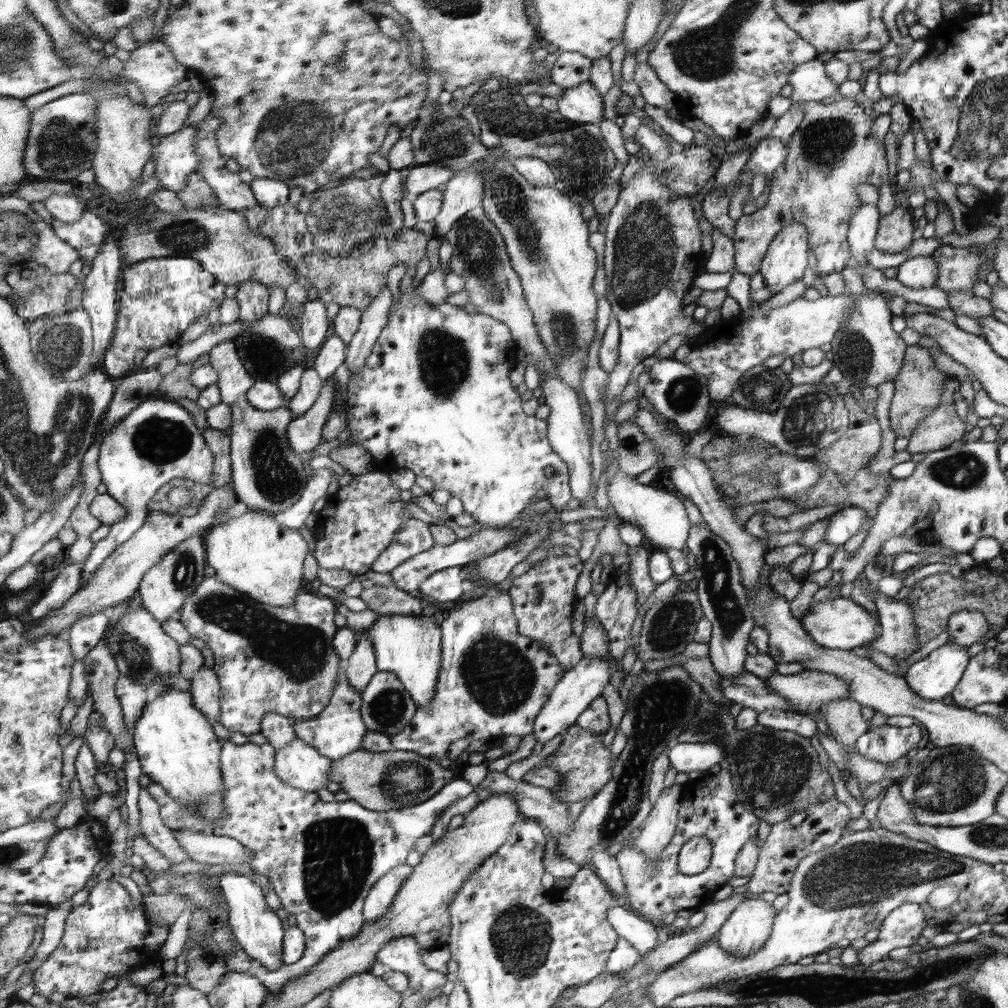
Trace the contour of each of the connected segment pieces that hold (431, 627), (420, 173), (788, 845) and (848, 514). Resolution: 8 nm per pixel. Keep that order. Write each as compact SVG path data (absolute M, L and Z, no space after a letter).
M379 614L368 626L368 635L376 651L376 667L380 672L392 672L407 688L418 706L428 708L436 696L442 655L442 626L433 617L406 614Z
M414 164L411 169L405 172L405 194L415 198L427 190L438 188L440 184L446 184L452 175L454 175L454 170L448 166Z
M834 797L828 798L825 802L805 806L790 818L774 824L766 842L760 846L756 868L745 887L756 896L761 896L765 892L773 892L777 896L787 893L800 860L808 854L834 845L841 838L850 821L848 812L848 806L838 802Z
M846 507L830 513L830 523L824 531L824 542L832 542L836 547L850 541L866 525L866 512L856 507Z

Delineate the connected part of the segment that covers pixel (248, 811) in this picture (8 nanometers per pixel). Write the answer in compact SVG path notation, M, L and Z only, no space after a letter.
M223 741L222 757L219 759L220 771L223 772L223 800L221 800L223 803L223 812L221 812L221 816L219 816L215 822L210 824L209 828L209 831L211 831L215 836L226 836L234 838L234 841L240 841L240 844L242 844L246 850L250 850L250 852L254 854L254 858L250 859L250 868L256 870L257 873L268 876L276 895L278 895L282 901L282 908L284 908L288 914L293 914L296 917L296 925L304 931L305 948L302 958L294 964L284 964L284 966L278 968L278 970L268 970L268 968L264 968L260 962L254 960L251 956L248 956L234 936L232 936L232 928L229 926L228 919L225 918L227 913L225 912L225 909L222 908L222 919L219 920L218 924L228 928L228 933L230 934L229 940L234 943L234 946L230 948L230 952L228 952L230 957L225 960L227 968L234 971L244 971L244 973L254 975L254 977L260 979L260 982L263 982L267 993L272 993L272 995L278 995L278 993L282 991L282 985L286 985L290 979L294 979L294 977L302 975L304 971L308 971L310 967L316 965L316 962L320 961L320 959L326 956L328 952L332 951L332 949L336 949L336 946L340 945L340 943L344 943L348 941L348 939L352 939L352 937L356 937L358 933L362 932L362 928L364 928L364 923L366 922L366 916L363 914L363 903L366 901L367 894L370 893L371 887L374 886L380 878L384 877L384 874L388 873L390 869L396 868L396 865L400 865L400 863L406 863L408 853L410 850L415 849L415 842L431 833L435 827L435 822L439 819L439 814L443 814L443 811L447 810L448 806L451 806L454 802L458 802L460 798L467 798L476 790L470 782L466 782L466 780L462 780L458 777L454 778L447 786L444 786L435 797L432 797L429 800L426 800L426 802L422 802L416 806L408 806L399 810L386 810L385 812L369 810L368 807L361 806L360 803L353 802L352 800L324 803L315 792L304 792L299 788L292 787L287 783L284 783L283 780L275 774L275 750L276 749L268 742L262 744L262 746L256 746L256 744L250 742L238 746L238 744L234 744L231 741Z

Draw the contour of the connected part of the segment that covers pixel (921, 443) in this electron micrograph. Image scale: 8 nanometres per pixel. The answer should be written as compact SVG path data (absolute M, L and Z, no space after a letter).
M955 376L946 381L940 393L940 405L919 421L908 438L907 451L911 455L944 450L957 445L965 436L967 423L957 416L953 397L959 386L960 381Z

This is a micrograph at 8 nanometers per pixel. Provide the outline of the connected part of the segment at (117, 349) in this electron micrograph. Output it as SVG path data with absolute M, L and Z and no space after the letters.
M147 258L142 262L134 262L131 266L121 270L119 278L120 286L117 288L117 320L115 323L115 332L112 336L110 345L102 358L102 371L109 377L116 376L122 379L122 376L128 374L134 366L134 354L138 348L148 348L148 352L154 351L154 348L161 348L164 344L172 344L180 340L180 334L196 322L200 316L207 315L210 310L219 309L225 298L226 286L219 282L211 271L202 266L199 259L195 258Z

